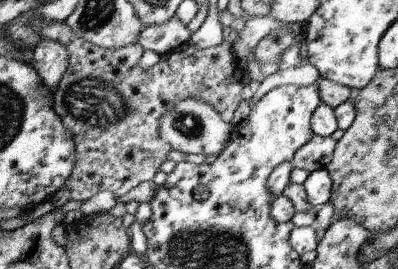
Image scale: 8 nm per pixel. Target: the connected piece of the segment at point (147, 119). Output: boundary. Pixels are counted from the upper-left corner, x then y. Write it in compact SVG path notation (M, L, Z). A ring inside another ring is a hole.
M31 16L28 26L40 38L61 41L68 52L69 66L53 93L54 111L63 118L66 129L74 136L77 145L73 175L64 184L64 188L71 189L73 200L87 200L103 191L112 192L119 197L141 182L154 180L154 176L160 171L159 166L167 160L167 154L173 149L159 136L159 119L163 113L170 111L179 99L202 98L215 107L226 123L231 122L233 112L241 102L243 85L241 80L235 78L232 45L227 42L208 49L196 49L187 42L171 54L160 55L159 62L145 71L137 65L137 59L143 51L139 44L120 49L104 49L77 36L64 22L42 16Z

